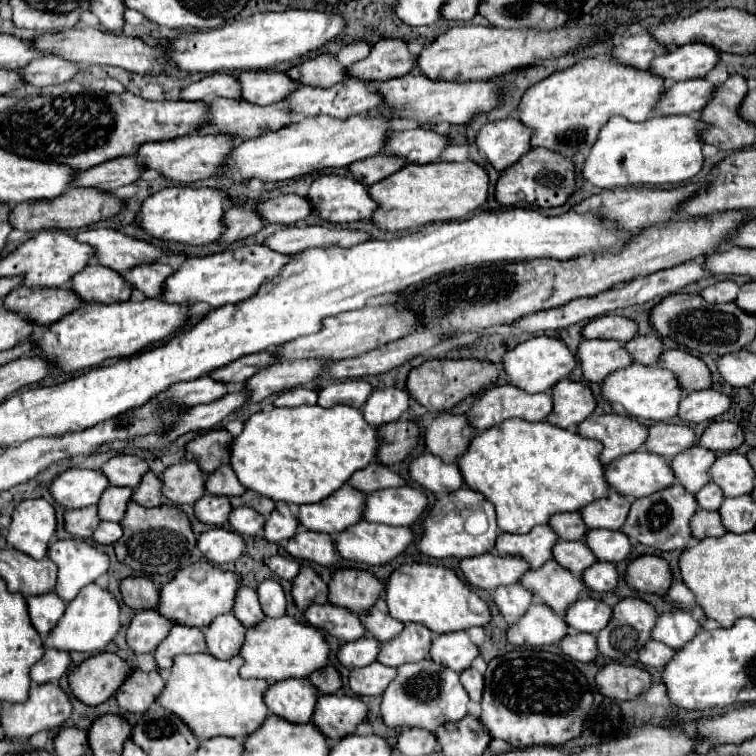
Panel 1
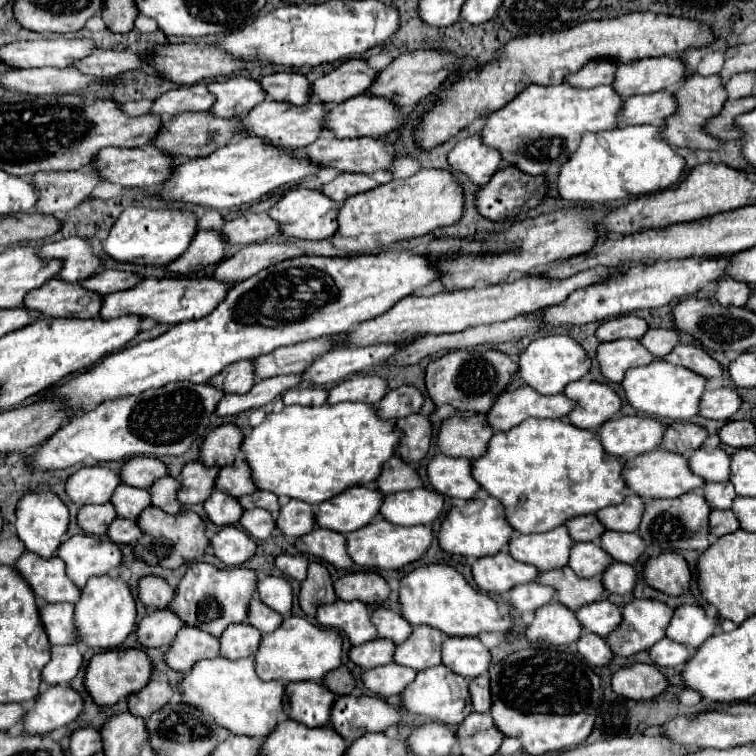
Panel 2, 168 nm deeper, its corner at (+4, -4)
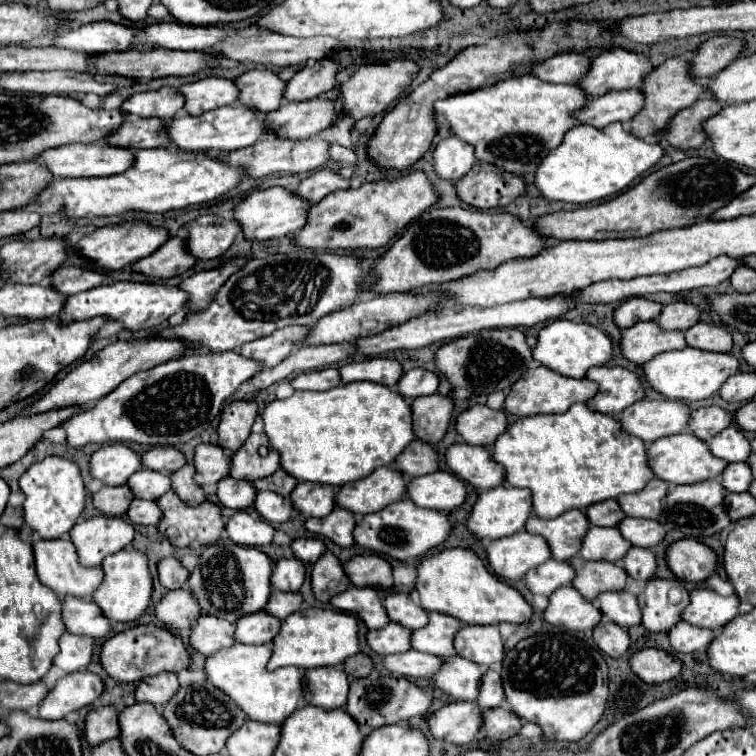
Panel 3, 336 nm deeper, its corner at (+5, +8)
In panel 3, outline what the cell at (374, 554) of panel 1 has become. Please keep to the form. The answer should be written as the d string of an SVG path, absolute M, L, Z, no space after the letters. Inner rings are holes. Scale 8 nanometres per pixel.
M409 498L389 504L381 512L367 514L357 518L357 528L353 532L355 542L367 550L373 550L381 556L389 556L401 562L413 562L415 558L423 558L431 548L437 548L447 540L451 534L453 524L449 522L447 514L439 510L429 510L429 508L419 508L413 504Z

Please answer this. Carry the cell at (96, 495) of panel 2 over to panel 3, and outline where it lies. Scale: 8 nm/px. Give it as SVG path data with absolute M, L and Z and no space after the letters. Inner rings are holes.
M115 442L115 444L105 444L105 446L101 446L101 448L93 454L93 458L91 458L91 476L103 480L107 486L123 486L133 472L141 470L141 466L143 466L143 464L141 464L141 454L139 454L139 452L131 450L127 444Z

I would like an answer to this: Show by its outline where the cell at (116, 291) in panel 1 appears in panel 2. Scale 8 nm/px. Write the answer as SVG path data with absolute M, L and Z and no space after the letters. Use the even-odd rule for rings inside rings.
M60 278L48 280L42 288L32 290L24 306L40 310L44 316L98 316L102 308L102 294L84 288L80 282L66 282Z

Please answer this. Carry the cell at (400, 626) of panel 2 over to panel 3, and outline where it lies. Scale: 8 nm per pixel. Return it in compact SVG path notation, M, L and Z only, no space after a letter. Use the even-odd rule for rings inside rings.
M389 594L383 604L389 612L389 618L393 622L407 626L409 630L423 628L429 622L429 612L419 604L415 604L409 598L409 594Z

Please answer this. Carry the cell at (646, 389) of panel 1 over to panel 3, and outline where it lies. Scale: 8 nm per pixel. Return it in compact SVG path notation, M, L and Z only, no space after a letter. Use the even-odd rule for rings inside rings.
M683 348L675 352L663 352L645 364L645 376L649 384L671 400L705 400L719 392L723 382L739 372L739 358L731 352L705 352L699 348Z

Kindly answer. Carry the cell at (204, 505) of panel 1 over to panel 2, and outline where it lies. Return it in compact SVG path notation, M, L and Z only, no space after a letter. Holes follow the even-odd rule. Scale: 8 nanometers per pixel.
M212 492L212 496L204 502L204 512L210 522L216 526L230 526L236 524L242 516L242 506L236 498L230 498L222 492Z

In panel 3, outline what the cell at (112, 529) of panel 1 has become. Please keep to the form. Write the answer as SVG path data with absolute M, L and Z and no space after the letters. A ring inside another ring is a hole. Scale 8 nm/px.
M135 498L129 512L127 512L129 520L133 524L143 524L143 526L149 526L149 524L157 524L163 516L163 510L159 508L159 504L155 500L139 500Z

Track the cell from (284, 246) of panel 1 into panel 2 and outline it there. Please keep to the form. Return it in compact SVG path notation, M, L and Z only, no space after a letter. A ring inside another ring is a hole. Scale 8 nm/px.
M254 242L236 248L228 258L224 258L218 268L216 276L218 280L244 280L260 272L262 268L270 268L278 264L284 258L296 258L302 256L304 248L296 244L284 244L284 242Z

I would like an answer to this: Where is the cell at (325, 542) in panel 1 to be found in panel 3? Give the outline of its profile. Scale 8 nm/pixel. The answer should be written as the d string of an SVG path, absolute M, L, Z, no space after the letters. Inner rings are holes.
M335 508L325 518L309 518L305 522L307 530L315 536L323 536L339 544L341 548L349 548L353 544L353 528L355 528L355 514L345 508Z

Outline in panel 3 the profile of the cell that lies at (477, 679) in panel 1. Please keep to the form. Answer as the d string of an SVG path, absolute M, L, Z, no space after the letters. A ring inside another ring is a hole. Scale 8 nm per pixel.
M487 670L483 676L483 682L481 682L481 692L479 692L477 704L483 710L489 710L489 708L499 708L503 704L503 700L505 700L505 692L503 692L501 674Z

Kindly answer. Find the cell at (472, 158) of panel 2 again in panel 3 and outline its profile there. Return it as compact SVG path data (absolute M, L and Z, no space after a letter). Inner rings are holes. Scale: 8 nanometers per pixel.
M457 136L441 140L433 152L435 174L441 180L457 182L461 176L465 176L465 172L469 172L469 168L473 168L475 162L477 160L473 160L473 148L469 148L469 144L463 140L457 140Z

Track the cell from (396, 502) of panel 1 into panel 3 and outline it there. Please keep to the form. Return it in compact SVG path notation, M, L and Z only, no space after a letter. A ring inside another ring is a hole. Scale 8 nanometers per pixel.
M439 470L427 476L413 478L409 482L409 498L417 506L433 508L439 512L451 512L465 502L467 488L455 474Z

